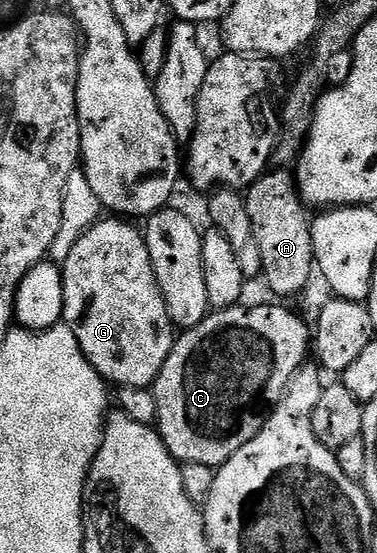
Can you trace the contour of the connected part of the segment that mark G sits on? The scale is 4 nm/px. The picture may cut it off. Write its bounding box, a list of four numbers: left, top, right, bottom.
[62,217,177,388]

